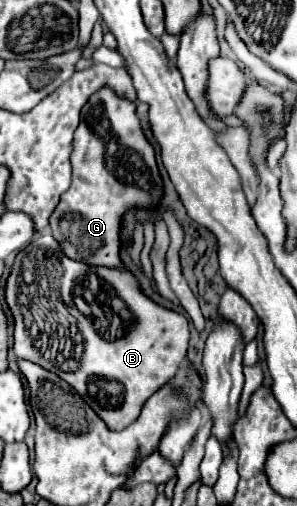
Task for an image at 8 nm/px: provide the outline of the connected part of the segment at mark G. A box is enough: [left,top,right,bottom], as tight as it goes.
[49,90,163,268]

